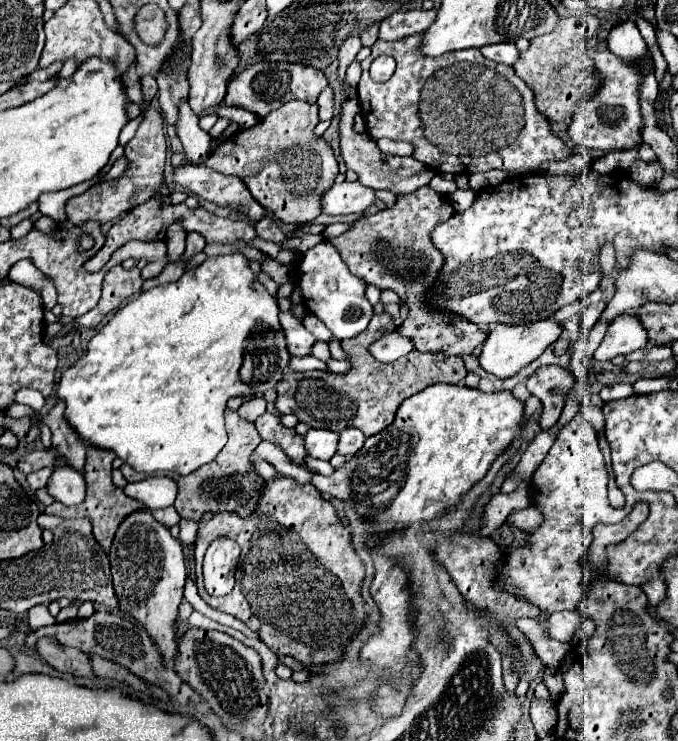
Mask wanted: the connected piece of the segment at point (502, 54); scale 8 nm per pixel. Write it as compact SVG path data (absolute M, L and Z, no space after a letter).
M501 42L501 44L491 44L491 46L483 46L481 54L493 62L501 62L507 66L513 66L515 60L519 58L519 50L515 44L511 42Z

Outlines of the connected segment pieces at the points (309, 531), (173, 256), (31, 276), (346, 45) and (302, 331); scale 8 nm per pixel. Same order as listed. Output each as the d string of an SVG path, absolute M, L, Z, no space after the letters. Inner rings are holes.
M287 476L267 482L257 512L247 520L237 514L205 514L199 522L195 564L199 596L211 608L239 618L275 654L291 656L303 666L323 666L337 660L363 624L365 610L359 594L365 574L363 562L349 544L347 526L311 484L301 486ZM221 536L241 546L241 560L233 594L215 598L203 586L201 562L209 542Z
M175 221L167 230L165 242L169 261L177 261L185 251L186 231L181 221Z
M19 260L9 272L9 280L17 284L25 284L27 288L39 292L45 310L51 310L57 304L57 292L53 282L43 272L39 272L31 260Z
M351 36L351 38L347 38L345 42L343 42L343 46L341 46L341 50L339 50L339 58L341 58L341 70L339 70L339 78L341 80L345 80L345 70L347 70L347 66L355 60L355 56L357 56L357 52L361 50L361 40L359 40L359 36Z
M291 309L279 316L281 326L285 330L287 348L291 356L311 356L311 348L317 342L317 338L291 314Z

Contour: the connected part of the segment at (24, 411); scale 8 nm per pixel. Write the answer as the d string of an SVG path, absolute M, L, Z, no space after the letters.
M11 404L11 406L7 408L7 416L11 416L11 418L25 418L25 416L35 418L37 412L31 410L29 406L23 406L23 404Z

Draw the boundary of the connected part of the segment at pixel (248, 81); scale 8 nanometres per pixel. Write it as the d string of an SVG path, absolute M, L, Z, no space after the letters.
M263 60L259 64L253 64L251 68L243 70L229 82L227 96L223 102L241 106L241 108L257 114L259 118L263 118L289 100L303 100L303 102L315 104L317 96L323 92L325 86L327 86L327 78L319 68L303 66L303 64L271 64L271 62Z

